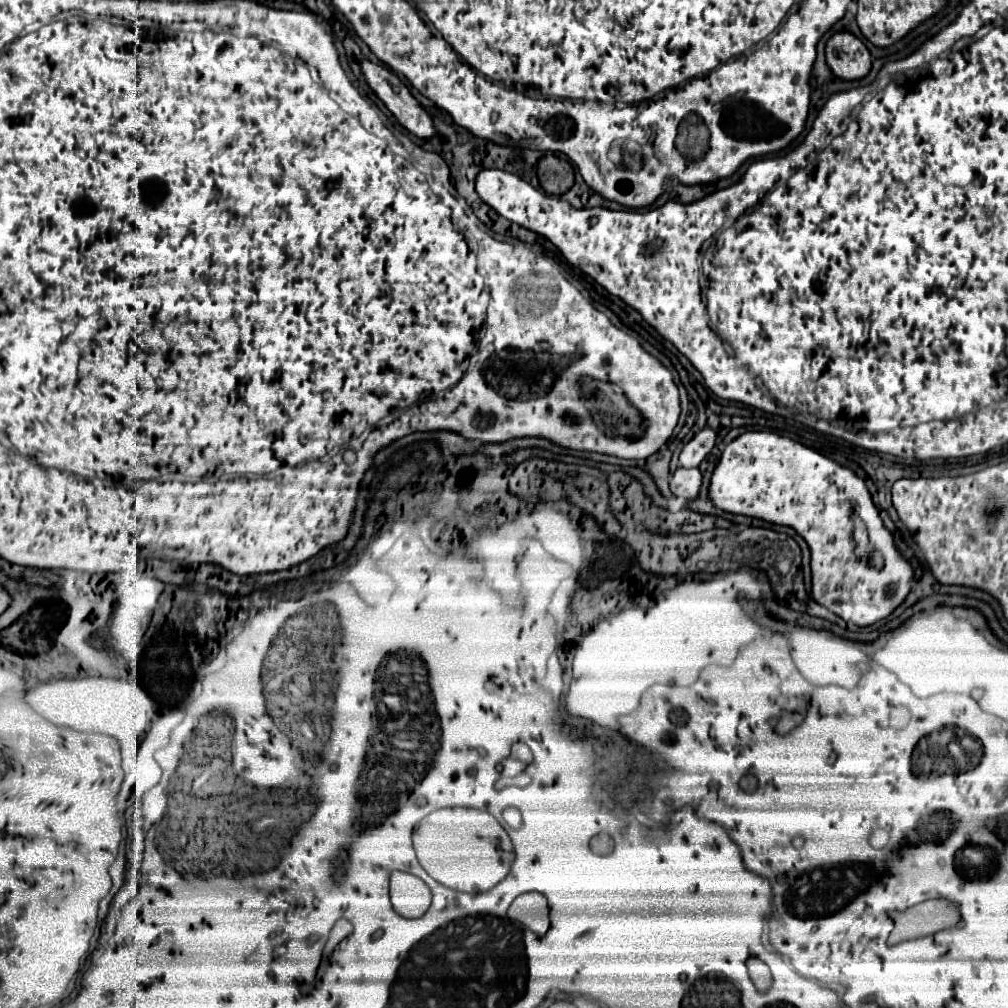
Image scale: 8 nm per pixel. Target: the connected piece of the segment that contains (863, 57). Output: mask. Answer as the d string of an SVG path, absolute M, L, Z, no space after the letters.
M835 33L825 47L827 65L835 77L843 81L857 81L871 71L871 55L861 39L851 33Z

